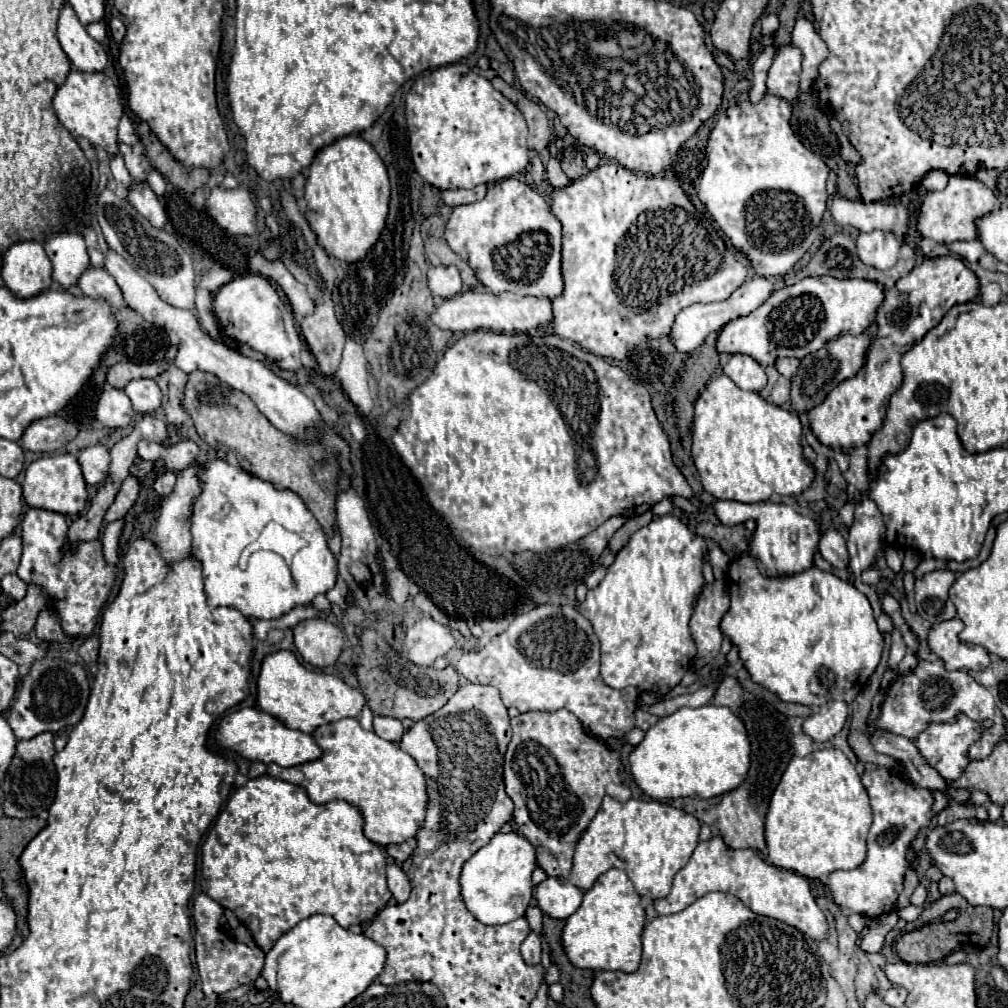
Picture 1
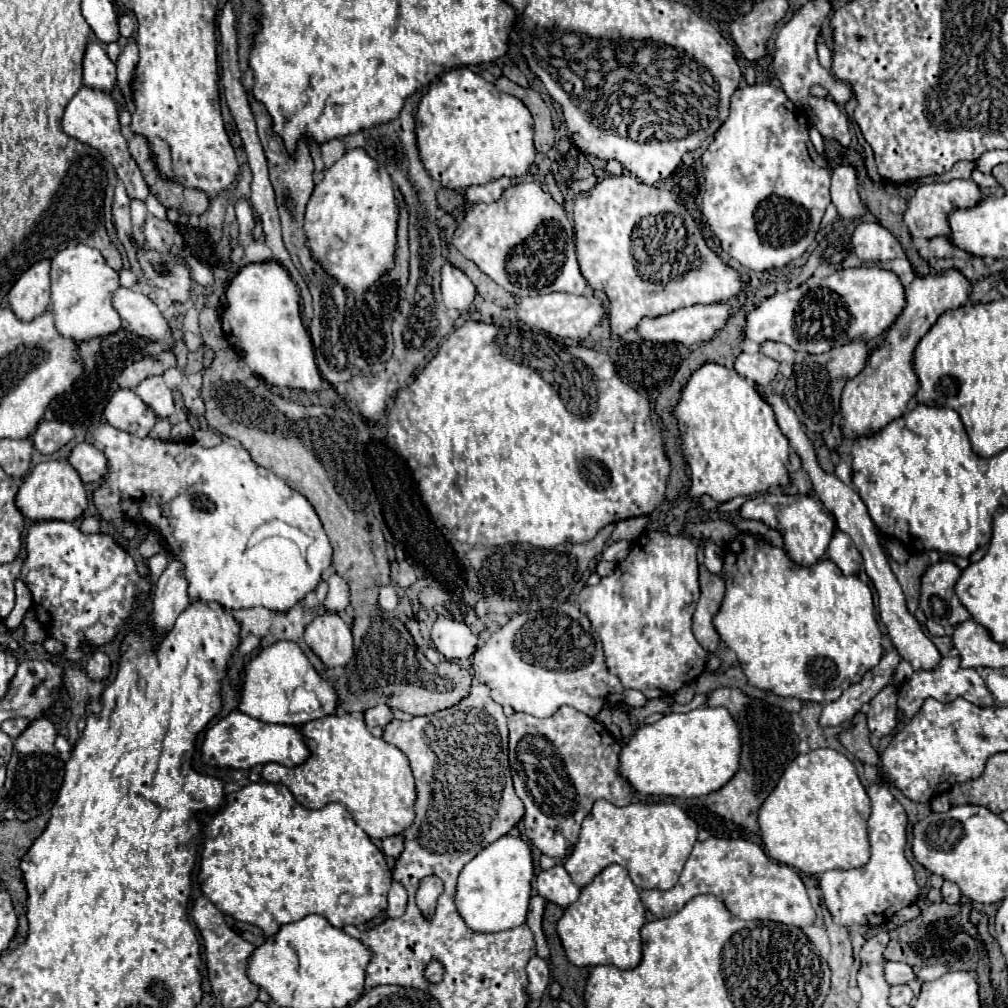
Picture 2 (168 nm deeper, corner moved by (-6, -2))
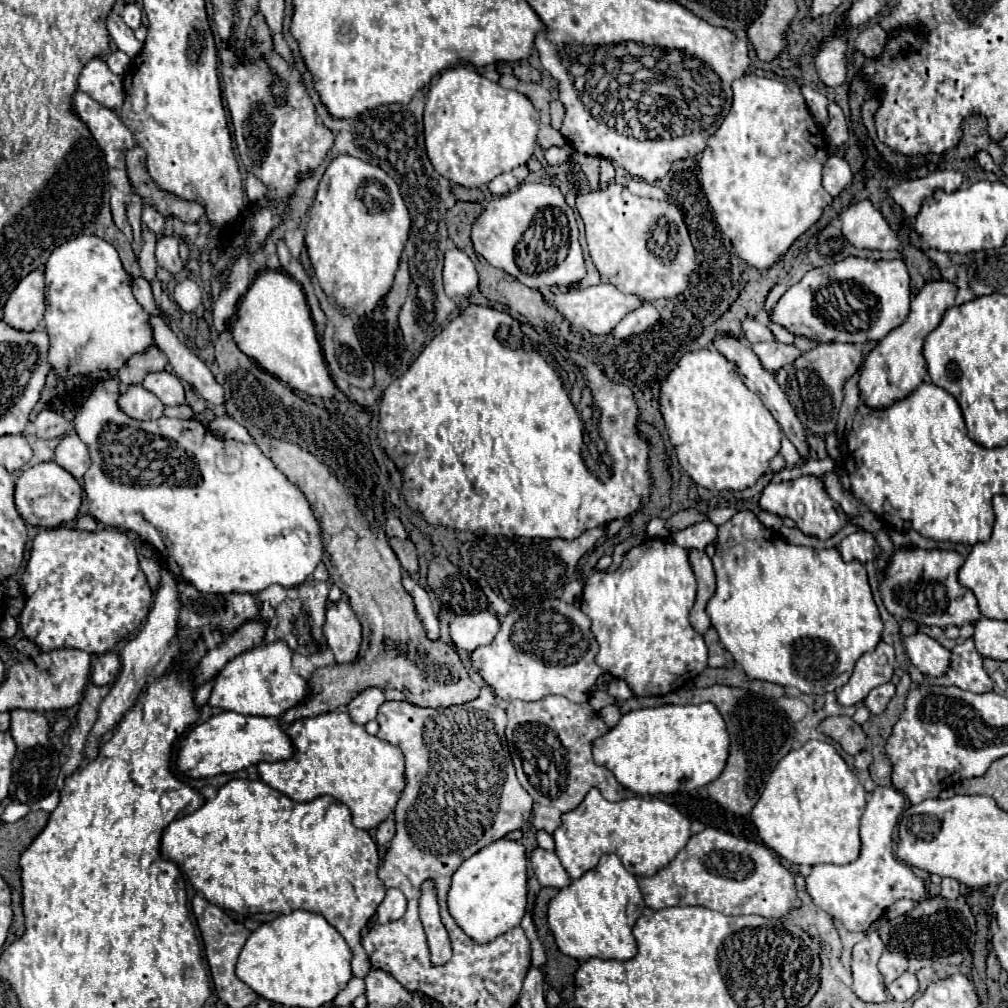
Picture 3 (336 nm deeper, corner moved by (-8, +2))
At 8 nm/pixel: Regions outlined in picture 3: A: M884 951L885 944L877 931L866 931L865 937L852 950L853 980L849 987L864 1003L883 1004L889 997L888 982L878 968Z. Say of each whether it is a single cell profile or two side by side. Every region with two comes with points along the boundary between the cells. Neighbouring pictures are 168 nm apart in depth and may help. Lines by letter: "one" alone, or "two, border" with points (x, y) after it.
A: one

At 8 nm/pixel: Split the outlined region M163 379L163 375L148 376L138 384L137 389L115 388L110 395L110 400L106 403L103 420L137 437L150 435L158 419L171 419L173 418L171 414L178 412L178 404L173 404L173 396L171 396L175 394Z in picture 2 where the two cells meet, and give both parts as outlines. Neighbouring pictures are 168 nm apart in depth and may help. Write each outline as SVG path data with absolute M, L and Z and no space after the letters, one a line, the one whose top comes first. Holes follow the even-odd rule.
M163 375L148 376L138 384L134 392L152 408L158 419L171 419L173 412L177 414L178 404L173 404L174 392L168 388Z
M115 388L106 403L103 420L119 430L144 437L150 435L158 417L134 390Z

